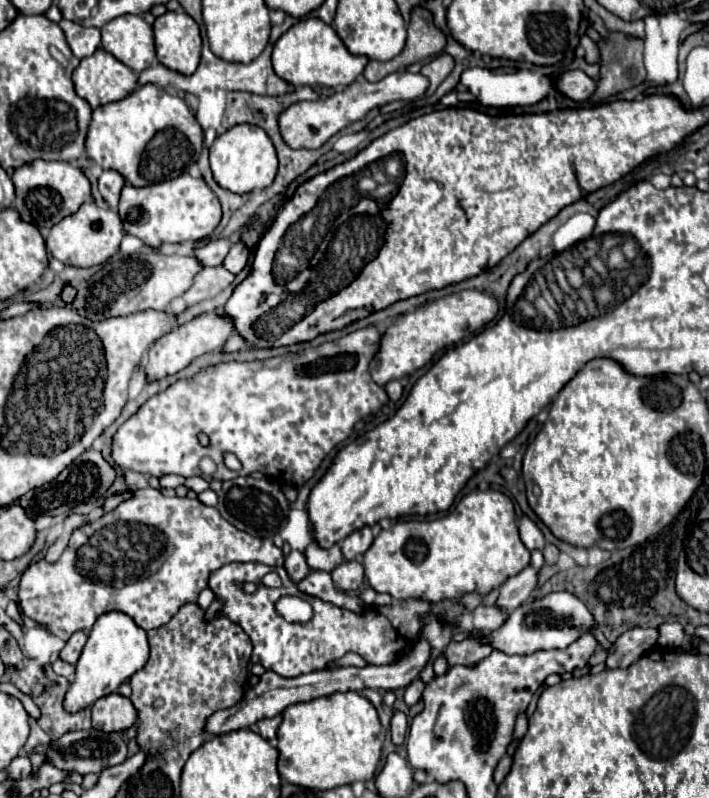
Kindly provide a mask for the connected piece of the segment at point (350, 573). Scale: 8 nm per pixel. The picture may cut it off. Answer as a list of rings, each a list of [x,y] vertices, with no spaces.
[[[346,561],[338,565],[330,575],[332,575],[334,587],[342,593],[358,591],[360,585],[364,583],[364,567],[358,561]]]

